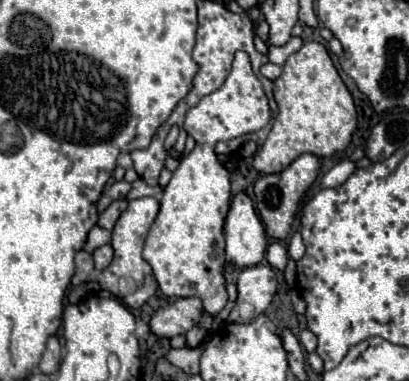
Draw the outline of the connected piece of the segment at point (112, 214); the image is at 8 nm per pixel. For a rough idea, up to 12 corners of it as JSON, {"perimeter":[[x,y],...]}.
{"perimeter":[[117,200],[99,216],[99,224],[111,230],[127,200]]}

